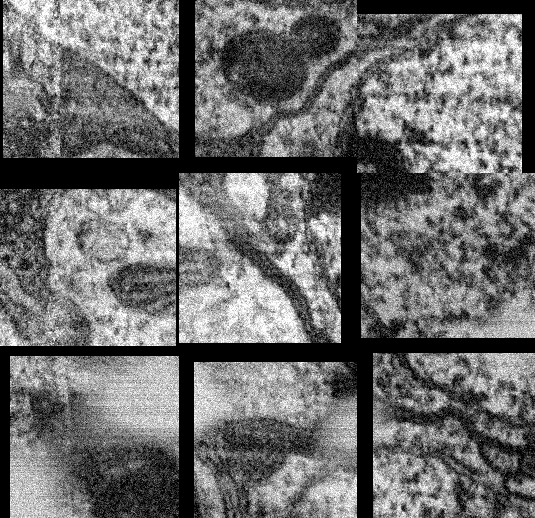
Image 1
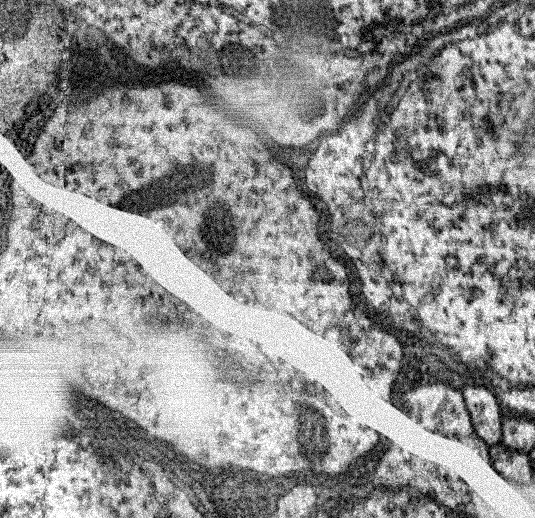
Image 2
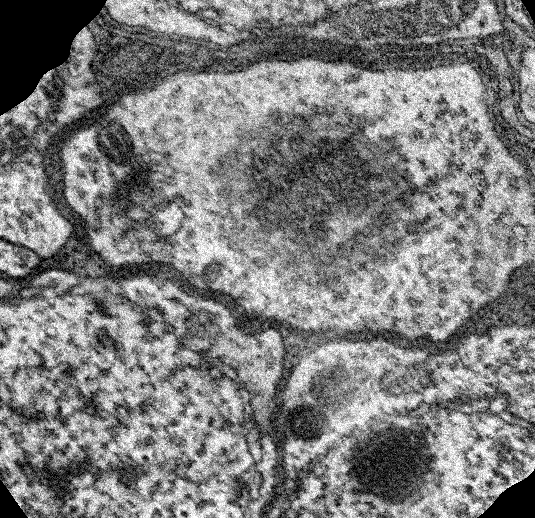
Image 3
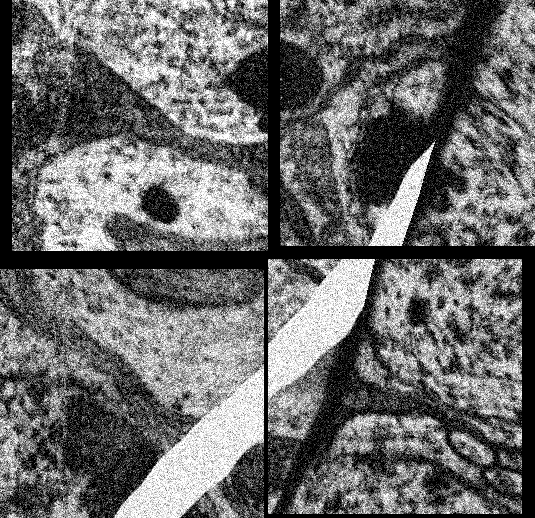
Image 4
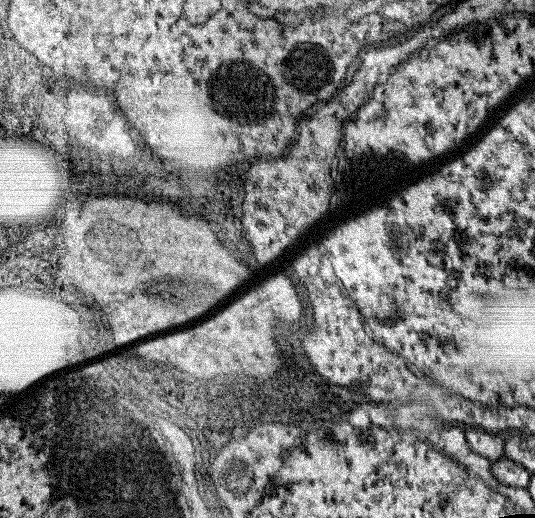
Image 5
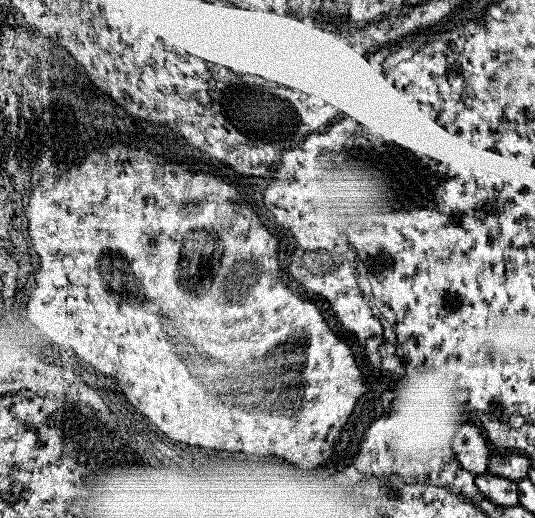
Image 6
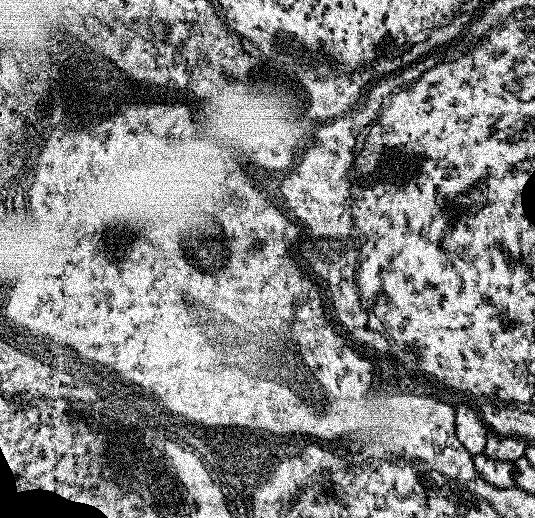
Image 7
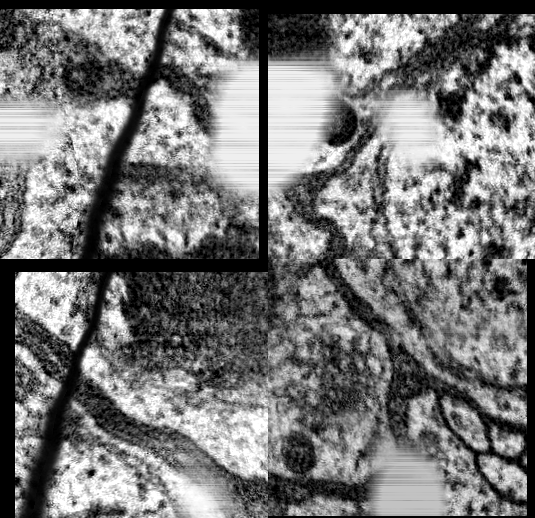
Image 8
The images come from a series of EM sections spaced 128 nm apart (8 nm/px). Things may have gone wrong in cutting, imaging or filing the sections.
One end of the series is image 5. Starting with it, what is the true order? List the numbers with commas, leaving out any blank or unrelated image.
5, 1, 4, 6, 7, 2, 3, 8

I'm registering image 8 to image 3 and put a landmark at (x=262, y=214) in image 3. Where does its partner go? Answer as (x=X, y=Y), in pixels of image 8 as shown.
(x=248, y=311)

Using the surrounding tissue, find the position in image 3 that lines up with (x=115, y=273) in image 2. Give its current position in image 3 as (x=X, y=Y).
(x=381, y=172)

